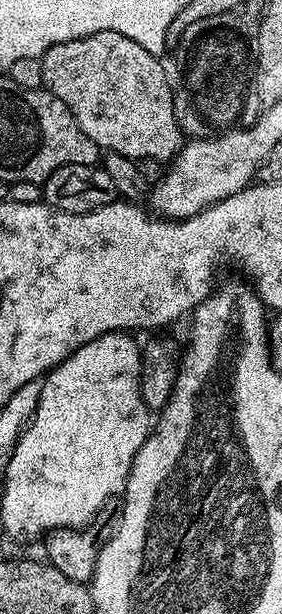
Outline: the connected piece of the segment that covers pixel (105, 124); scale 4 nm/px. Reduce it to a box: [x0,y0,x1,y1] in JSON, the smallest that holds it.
[42,32,182,162]

